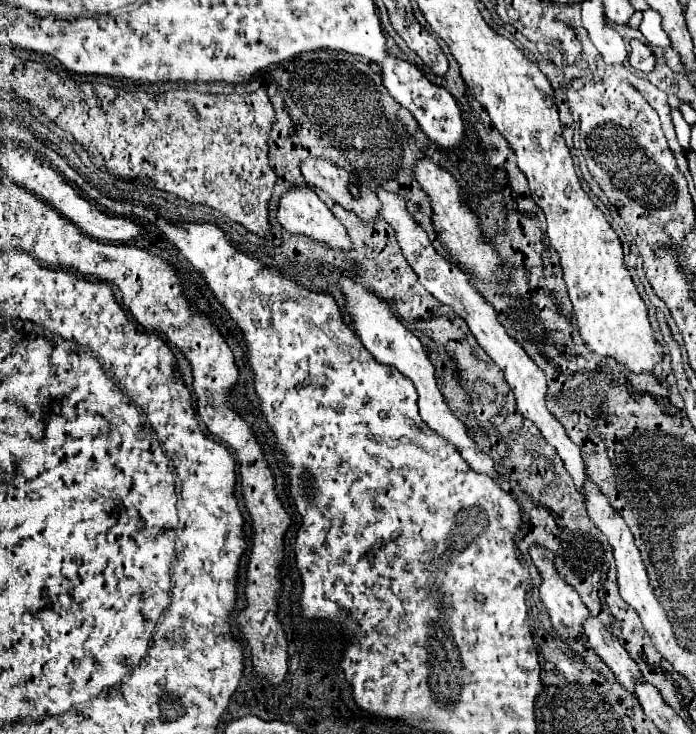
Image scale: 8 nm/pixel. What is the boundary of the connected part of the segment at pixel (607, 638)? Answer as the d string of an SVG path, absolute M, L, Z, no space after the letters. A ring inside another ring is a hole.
M590 615L584 621L584 633L588 637L588 647L592 647L602 657L602 661L612 669L616 681L632 693L634 677L642 677L642 675L634 659L624 649L624 645L614 637L612 629L604 625L598 617Z

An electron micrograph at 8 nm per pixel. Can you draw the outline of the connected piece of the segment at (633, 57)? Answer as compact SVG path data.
M632 39L632 41L630 41L630 65L632 65L636 71L650 73L650 71L654 71L654 67L656 67L656 55L652 53L652 49L650 49L646 43Z

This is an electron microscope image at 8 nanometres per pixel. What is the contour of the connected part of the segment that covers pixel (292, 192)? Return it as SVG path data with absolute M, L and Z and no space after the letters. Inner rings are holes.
M308 185L290 187L286 193L282 193L278 209L276 209L276 219L286 231L310 235L312 239L318 239L318 241L330 245L334 251L348 251L352 247L352 241L350 241L344 225L332 215L332 211L322 203L322 199L316 195L316 191Z

